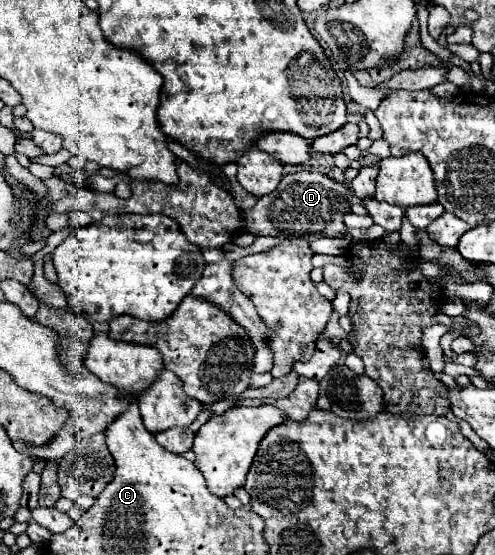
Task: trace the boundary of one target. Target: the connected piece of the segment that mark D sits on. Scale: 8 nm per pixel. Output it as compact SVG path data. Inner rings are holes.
M301 168L295 174L283 176L275 192L261 196L251 210L243 212L243 230L253 236L303 238L307 242L317 238L341 238L345 230L343 216L349 212L351 196L353 192L347 186L317 170Z

